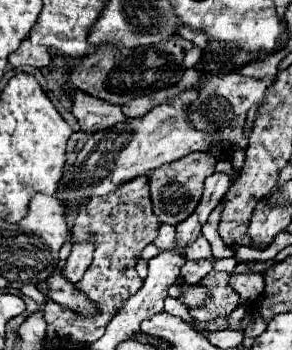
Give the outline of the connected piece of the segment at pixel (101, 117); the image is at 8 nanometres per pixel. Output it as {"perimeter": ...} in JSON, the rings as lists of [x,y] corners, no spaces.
{"perimeter":[[[77,90],[73,96],[71,112],[77,118],[83,132],[97,132],[97,130],[115,126],[119,122],[125,122],[125,116],[121,114],[119,106],[101,102],[81,90]]]}

